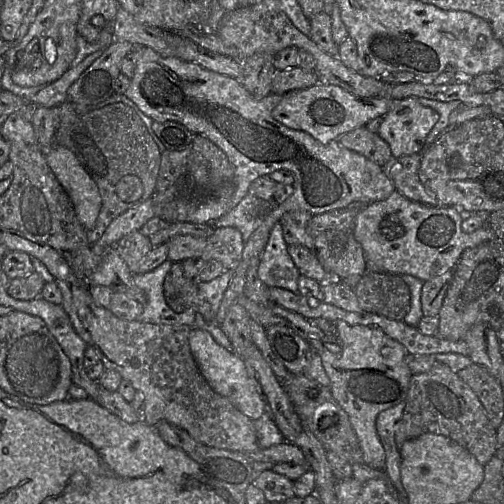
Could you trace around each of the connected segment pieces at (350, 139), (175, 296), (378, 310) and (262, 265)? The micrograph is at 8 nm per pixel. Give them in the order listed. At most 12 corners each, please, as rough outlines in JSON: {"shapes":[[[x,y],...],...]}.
{"shapes":[[[366,127],[338,139],[345,148],[383,167],[389,145]],[[173,262],[164,284],[167,305],[176,313],[193,308],[215,322],[197,281]],[[366,272],[354,291],[364,312],[404,320],[400,275]],[[280,223],[271,229],[257,274],[267,287],[298,292],[301,274]]]}

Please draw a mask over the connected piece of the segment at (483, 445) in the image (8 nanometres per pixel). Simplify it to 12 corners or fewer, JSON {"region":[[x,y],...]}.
{"region":[[439,361],[410,379],[398,450],[424,433],[482,466],[496,429],[478,397]]}

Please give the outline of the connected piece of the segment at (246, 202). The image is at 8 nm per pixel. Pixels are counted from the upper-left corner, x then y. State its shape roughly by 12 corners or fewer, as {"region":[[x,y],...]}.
{"region":[[247,193],[234,208],[212,223],[234,227],[246,242],[274,202]]}

